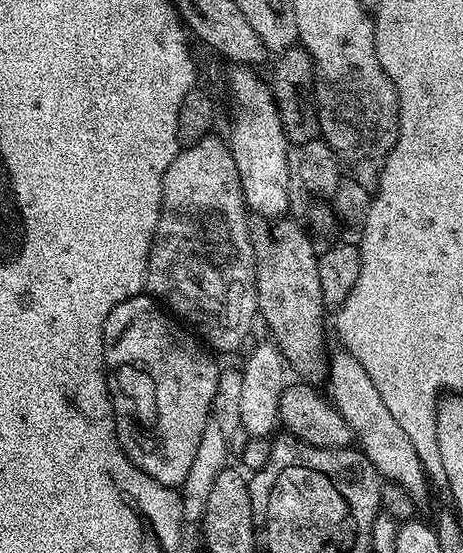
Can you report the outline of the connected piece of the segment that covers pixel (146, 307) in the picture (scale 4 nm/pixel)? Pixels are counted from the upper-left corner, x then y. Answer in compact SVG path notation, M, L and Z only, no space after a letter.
M150 295L130 297L117 303L117 307L109 311L109 319L105 319L103 363L109 370L107 386L111 392L111 406L115 412L119 442L126 451L127 458L138 469L145 471L145 475L149 475L151 480L162 485L182 486L185 475L189 475L189 467L193 467L193 458L201 443L201 431L205 431L212 416L221 369L220 366L215 366L210 355L212 356L182 324L172 320Z

